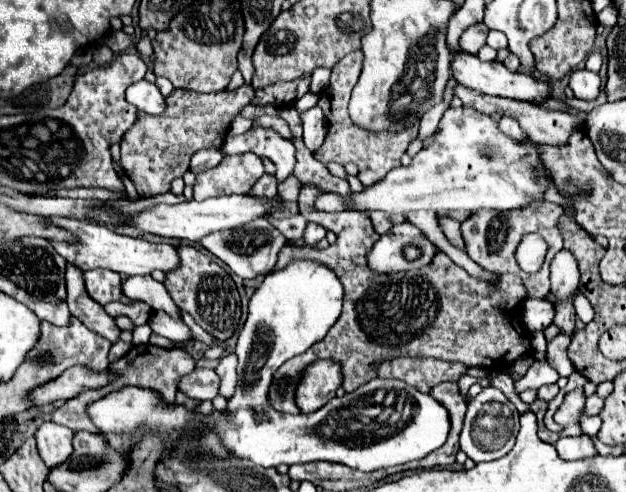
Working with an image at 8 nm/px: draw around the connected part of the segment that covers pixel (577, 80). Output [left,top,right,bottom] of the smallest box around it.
[570,70,600,100]

